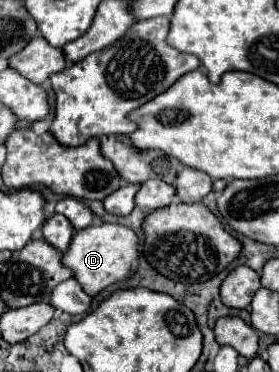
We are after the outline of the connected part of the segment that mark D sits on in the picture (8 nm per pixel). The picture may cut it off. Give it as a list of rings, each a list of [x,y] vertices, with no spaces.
[[[98,223],[74,233],[70,247],[62,255],[62,265],[74,273],[74,279],[88,295],[100,293],[104,287],[124,281],[138,267],[138,237],[132,229],[116,223]]]

